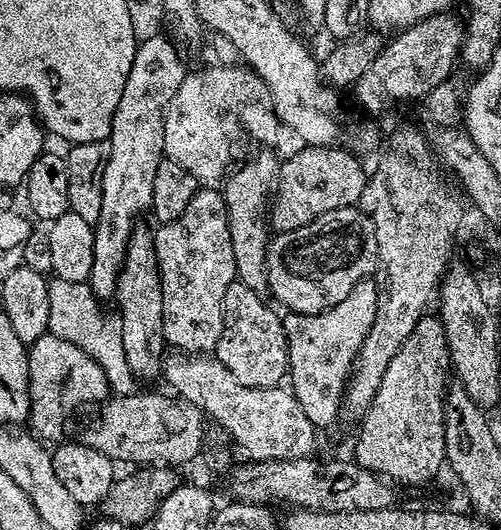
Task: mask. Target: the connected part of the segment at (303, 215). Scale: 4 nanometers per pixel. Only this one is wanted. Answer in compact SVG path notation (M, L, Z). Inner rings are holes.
M302 146L299 152L294 152L278 166L278 179L272 193L272 203L268 208L268 224L275 233L291 232L300 226L308 226L316 218L328 214L332 210L349 208L357 205L358 199L366 192L366 172L359 157L353 151L345 152L339 146Z

